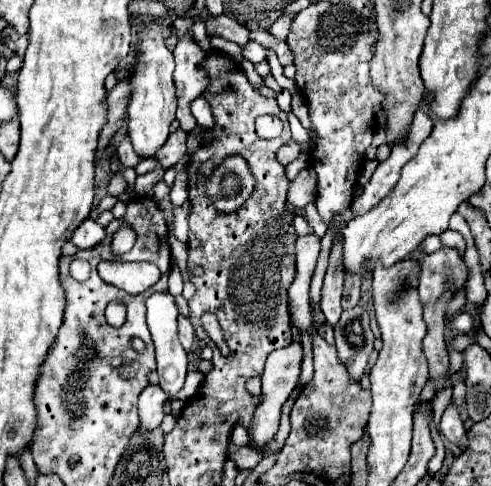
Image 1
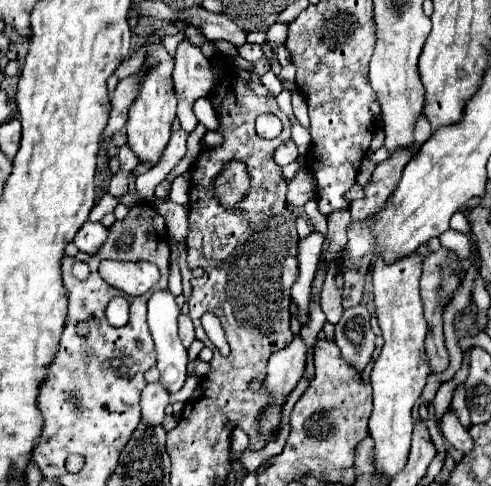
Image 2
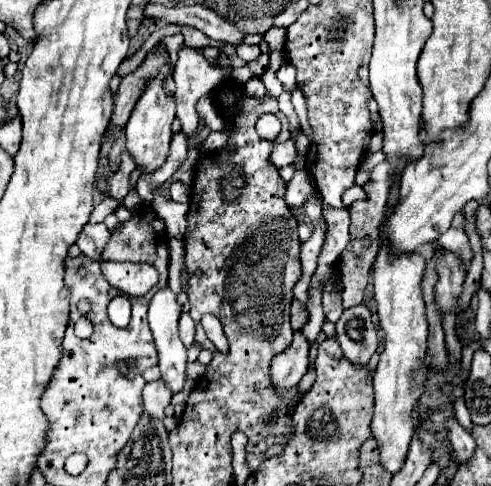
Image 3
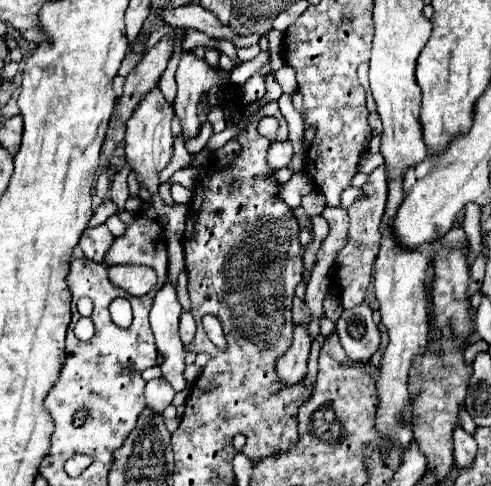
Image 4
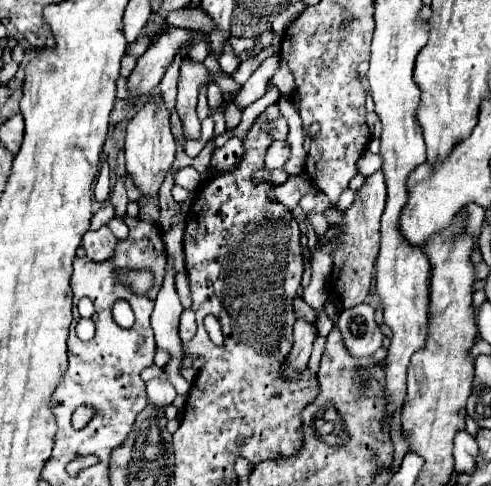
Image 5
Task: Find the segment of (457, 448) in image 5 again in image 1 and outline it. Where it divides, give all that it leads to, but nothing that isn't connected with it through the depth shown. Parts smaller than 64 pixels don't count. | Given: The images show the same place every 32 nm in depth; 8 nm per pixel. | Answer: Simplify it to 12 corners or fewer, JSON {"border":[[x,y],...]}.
{"border":[[450,402],[440,432],[460,450],[468,448],[468,434],[458,408]]}

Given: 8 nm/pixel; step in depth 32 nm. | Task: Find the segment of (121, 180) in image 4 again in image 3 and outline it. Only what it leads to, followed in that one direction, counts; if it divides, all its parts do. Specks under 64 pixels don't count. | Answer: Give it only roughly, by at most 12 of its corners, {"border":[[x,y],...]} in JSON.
{"border":[[128,152],[122,154],[122,164],[110,180],[108,196],[120,206],[130,192],[128,176],[134,162]]}

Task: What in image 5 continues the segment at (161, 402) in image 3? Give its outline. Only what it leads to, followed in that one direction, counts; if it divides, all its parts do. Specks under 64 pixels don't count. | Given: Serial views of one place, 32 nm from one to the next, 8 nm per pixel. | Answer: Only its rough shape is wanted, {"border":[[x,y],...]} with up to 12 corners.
{"border":[[168,376],[148,380],[148,402],[168,406],[176,398]]}

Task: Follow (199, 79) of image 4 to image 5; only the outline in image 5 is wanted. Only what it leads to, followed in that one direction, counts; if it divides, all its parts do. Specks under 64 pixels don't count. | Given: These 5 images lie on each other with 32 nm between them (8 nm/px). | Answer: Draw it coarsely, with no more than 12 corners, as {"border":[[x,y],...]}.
{"border":[[182,60],[176,110],[184,136],[198,140],[198,90],[210,82],[204,64]]}

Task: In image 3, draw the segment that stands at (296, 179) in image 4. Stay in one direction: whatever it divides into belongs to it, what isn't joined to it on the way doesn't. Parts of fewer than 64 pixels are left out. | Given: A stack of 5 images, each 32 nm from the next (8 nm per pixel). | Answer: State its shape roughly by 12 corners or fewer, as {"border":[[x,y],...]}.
{"border":[[296,170],[286,184],[284,200],[290,208],[314,194],[314,180],[306,170]]}

